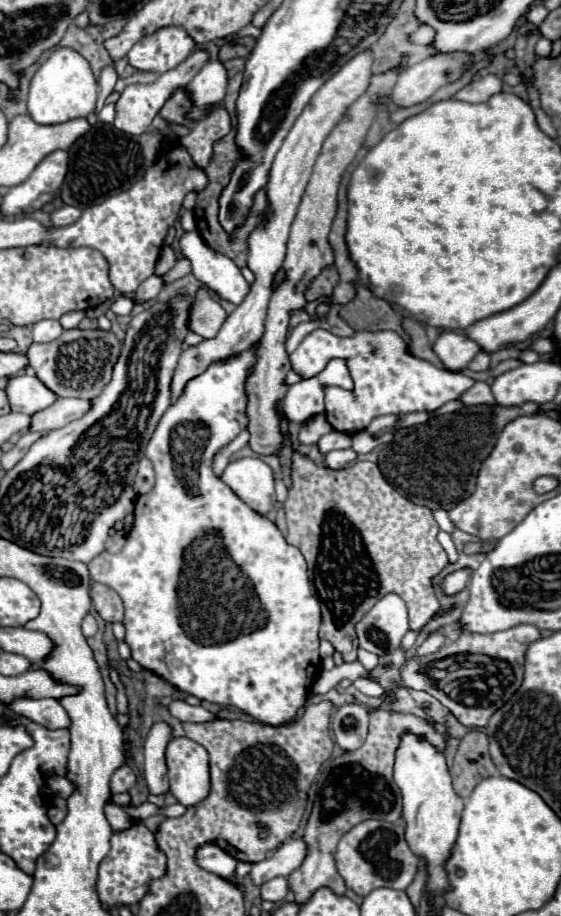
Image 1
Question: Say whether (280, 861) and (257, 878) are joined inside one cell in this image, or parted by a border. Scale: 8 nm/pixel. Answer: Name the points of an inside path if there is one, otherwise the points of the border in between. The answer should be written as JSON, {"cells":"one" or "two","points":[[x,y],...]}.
{"cells":"one","points":[[257,873]]}

